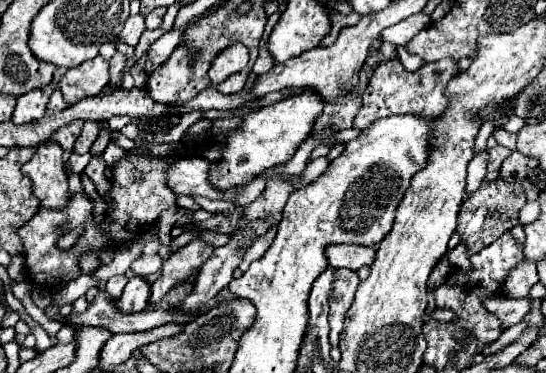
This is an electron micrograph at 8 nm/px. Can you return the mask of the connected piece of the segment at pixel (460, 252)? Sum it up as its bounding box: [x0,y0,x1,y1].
[446,246,472,269]

